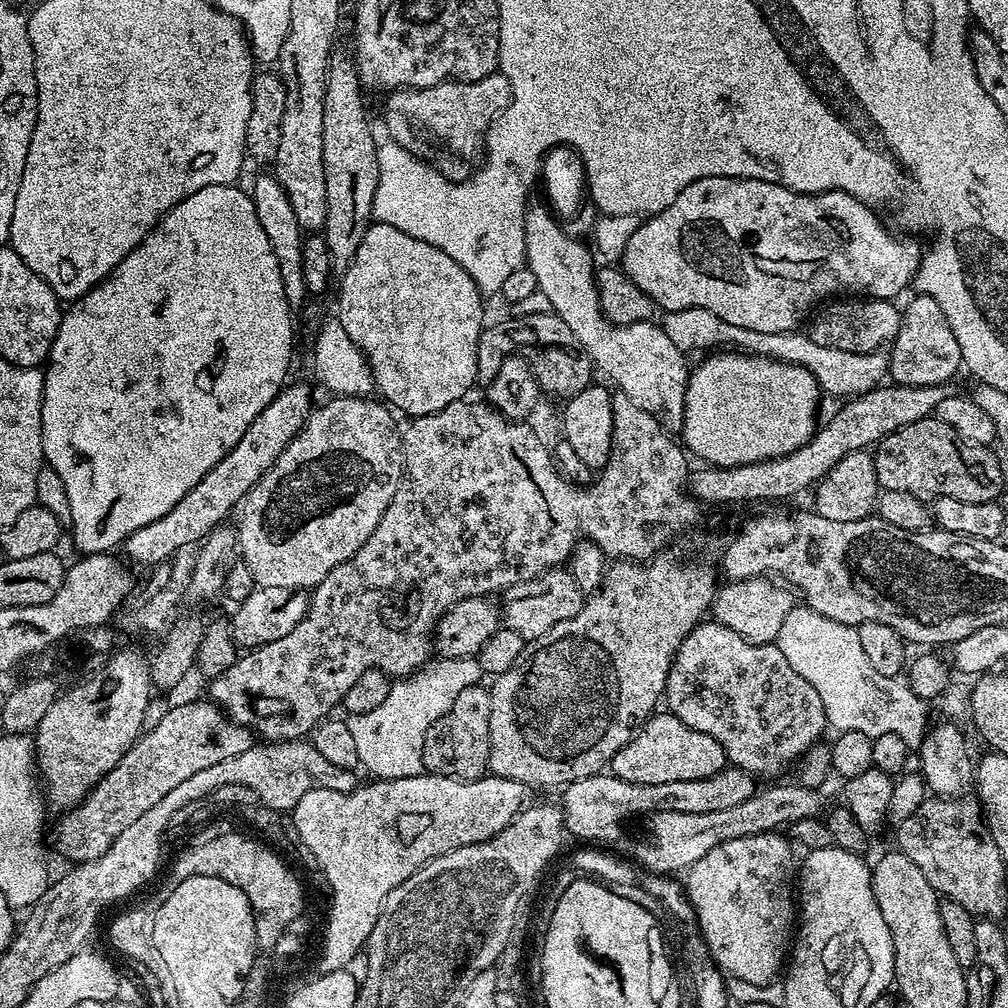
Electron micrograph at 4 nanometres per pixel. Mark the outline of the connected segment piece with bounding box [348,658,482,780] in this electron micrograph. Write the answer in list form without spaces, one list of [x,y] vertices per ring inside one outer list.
[[[440,658],[413,672],[411,676],[397,679],[392,685],[390,694],[386,694],[388,704],[382,702],[384,708],[378,706],[375,710],[370,710],[361,716],[353,716],[348,720],[348,729],[350,732],[356,732],[354,746],[360,748],[358,758],[364,756],[363,760],[368,760],[368,764],[363,767],[363,771],[369,773],[371,768],[376,768],[372,776],[376,777],[379,772],[384,772],[380,778],[382,780],[406,778],[404,772],[413,772],[415,776],[421,775],[416,771],[416,760],[422,760],[422,746],[424,745],[420,740],[420,732],[426,734],[426,730],[430,730],[431,724],[428,720],[432,722],[432,716],[442,718],[442,714],[446,714],[444,708],[450,710],[450,706],[454,706],[454,698],[458,698],[458,694],[462,694],[462,690],[480,684],[481,680],[480,665],[472,658],[466,660],[445,660]]]

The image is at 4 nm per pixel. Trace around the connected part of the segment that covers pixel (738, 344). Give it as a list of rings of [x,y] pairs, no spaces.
[[[687,308],[677,312],[664,312],[662,327],[666,338],[678,346],[686,354],[703,353],[705,350],[720,350],[731,346],[748,354],[768,356],[772,360],[781,360],[787,364],[800,364],[814,374],[821,393],[832,396],[851,398],[861,396],[870,390],[881,387],[888,376],[888,352],[881,350],[870,354],[854,354],[850,350],[830,350],[826,346],[818,346],[811,335],[800,336],[799,331],[779,332],[778,334],[762,334],[762,330],[746,330],[742,326],[730,326],[730,322],[722,322],[718,314],[710,314],[710,310]]]

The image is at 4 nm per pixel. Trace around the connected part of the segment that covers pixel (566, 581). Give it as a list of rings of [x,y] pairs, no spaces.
[[[558,567],[551,568],[532,580],[515,584],[513,588],[503,593],[502,599],[504,599],[503,623],[527,642],[546,635],[554,626],[558,626],[558,622],[566,622],[566,618],[574,618],[574,614],[582,610],[586,593],[580,589],[578,582],[574,582],[571,571]]]

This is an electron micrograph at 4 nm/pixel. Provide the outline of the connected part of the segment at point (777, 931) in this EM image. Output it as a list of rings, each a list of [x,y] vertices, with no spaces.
[[[771,831],[722,842],[687,869],[686,891],[696,912],[696,922],[700,926],[704,941],[708,943],[714,962],[725,977],[742,978],[744,982],[755,984],[770,984],[781,975],[785,967],[790,945],[794,940],[798,904],[794,899],[793,845],[787,835],[780,835],[784,834]]]

